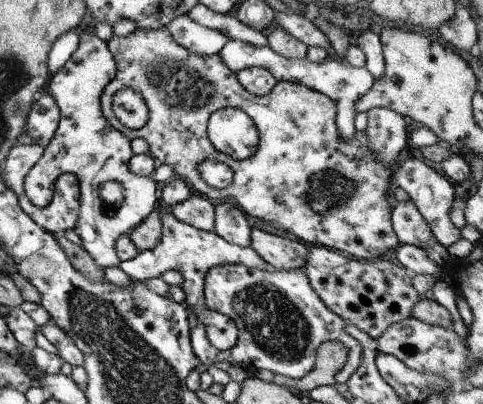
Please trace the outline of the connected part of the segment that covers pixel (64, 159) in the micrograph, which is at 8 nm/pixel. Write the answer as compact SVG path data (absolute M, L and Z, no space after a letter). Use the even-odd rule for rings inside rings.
M92 31L79 35L75 51L49 79L48 94L60 113L55 133L23 182L27 199L39 207L45 197L53 193L57 178L63 174L77 178L80 208L72 230L82 239L81 247L103 270L119 265L114 248L116 239L127 234L159 207L160 186L151 175L140 176L129 171L128 159L133 155L130 139L107 123L100 108L101 92L115 74L116 65L106 43ZM105 181L117 181L121 185L121 203L106 203L99 197L99 189Z

